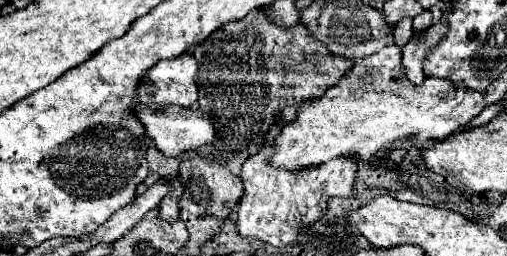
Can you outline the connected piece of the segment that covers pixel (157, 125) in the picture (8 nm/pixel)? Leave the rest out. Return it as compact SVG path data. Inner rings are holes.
M167 106L161 110L139 108L139 120L143 122L147 136L157 142L157 148L163 156L181 156L189 150L197 150L201 146L209 146L215 140L215 128L207 112L201 108L181 108L181 106Z

